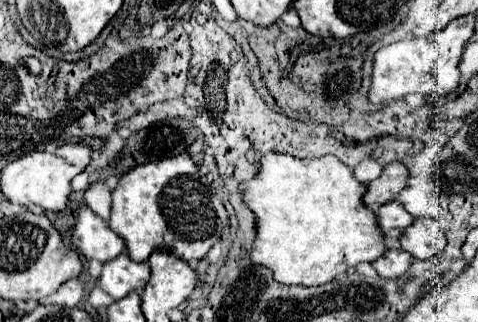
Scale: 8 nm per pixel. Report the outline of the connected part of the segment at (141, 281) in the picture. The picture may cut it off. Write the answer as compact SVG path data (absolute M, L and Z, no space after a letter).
M127 253L115 257L103 265L99 287L107 291L113 299L123 299L131 291L145 289L149 281L149 263L137 263Z

